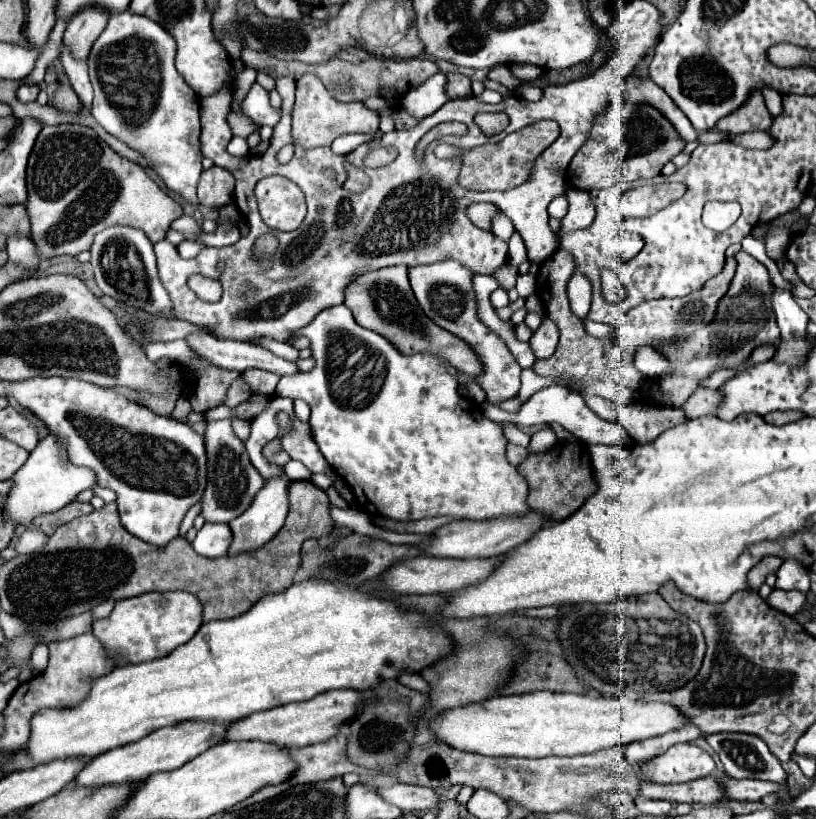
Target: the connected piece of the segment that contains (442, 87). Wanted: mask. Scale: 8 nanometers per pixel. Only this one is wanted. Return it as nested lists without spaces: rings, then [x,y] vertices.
[[[438,72],[434,78],[430,78],[428,82],[420,84],[418,88],[414,88],[412,92],[408,92],[402,100],[400,100],[400,108],[410,110],[410,114],[414,118],[424,118],[434,114],[436,110],[440,110],[450,98],[446,96],[446,74]]]

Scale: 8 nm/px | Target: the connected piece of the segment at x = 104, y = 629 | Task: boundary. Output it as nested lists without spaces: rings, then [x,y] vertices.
[[[148,592],[140,594],[134,598],[126,598],[116,602],[112,614],[108,618],[96,620],[94,622],[94,636],[106,646],[112,658],[116,658],[120,664],[138,664],[138,662],[148,662],[156,658],[168,656],[174,648],[186,644],[200,628],[202,624],[202,604],[186,592]]]

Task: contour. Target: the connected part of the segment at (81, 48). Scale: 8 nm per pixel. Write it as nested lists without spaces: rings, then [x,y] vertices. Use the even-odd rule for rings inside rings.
[[[86,8],[86,12],[70,16],[64,32],[64,44],[76,58],[88,58],[94,40],[102,34],[102,28],[106,28],[106,20],[110,18],[110,14],[100,10],[102,8]]]

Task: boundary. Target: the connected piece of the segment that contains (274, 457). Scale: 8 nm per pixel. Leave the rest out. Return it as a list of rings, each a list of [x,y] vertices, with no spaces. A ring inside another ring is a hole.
[[[272,440],[270,444],[264,446],[264,458],[266,458],[270,464],[276,464],[276,466],[284,466],[284,464],[290,460],[290,456],[282,450],[282,446],[280,446],[278,440]]]

